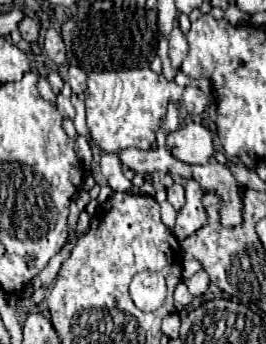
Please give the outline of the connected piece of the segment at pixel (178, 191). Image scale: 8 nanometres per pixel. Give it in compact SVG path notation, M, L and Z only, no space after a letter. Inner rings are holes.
M175 182L173 186L167 188L167 200L173 204L175 210L183 208L183 204L185 204L185 190L183 190L181 182Z

